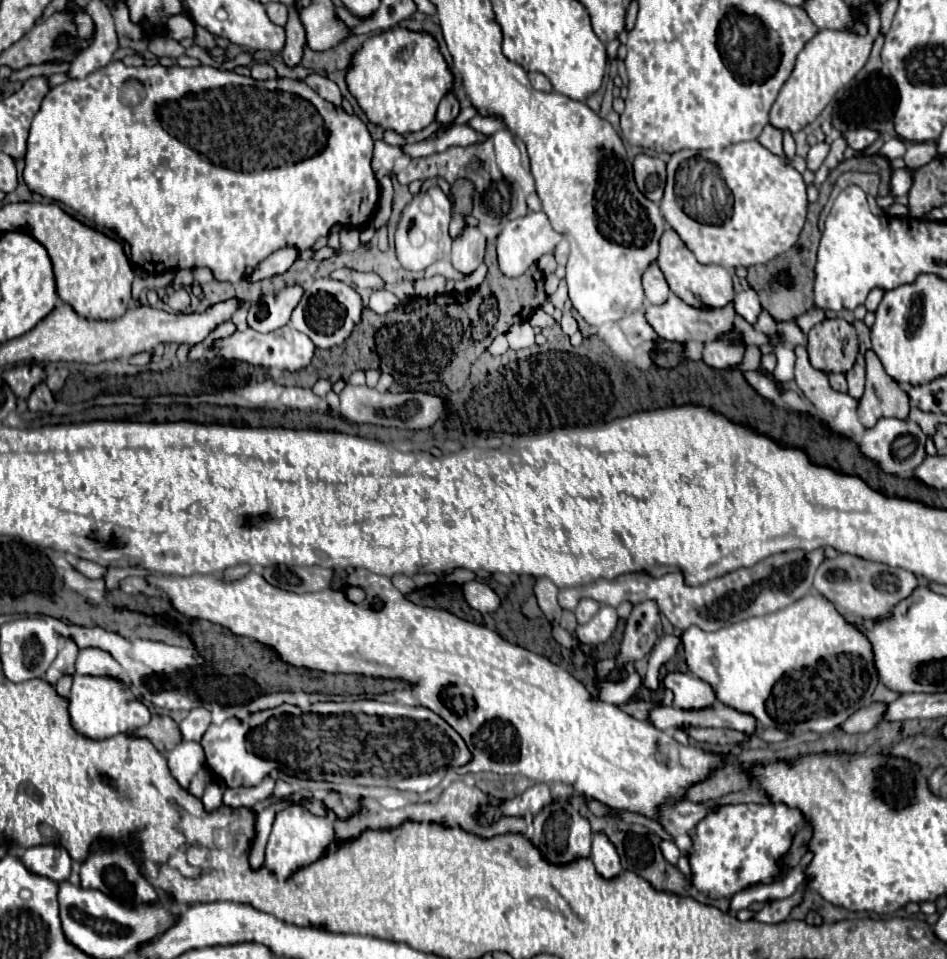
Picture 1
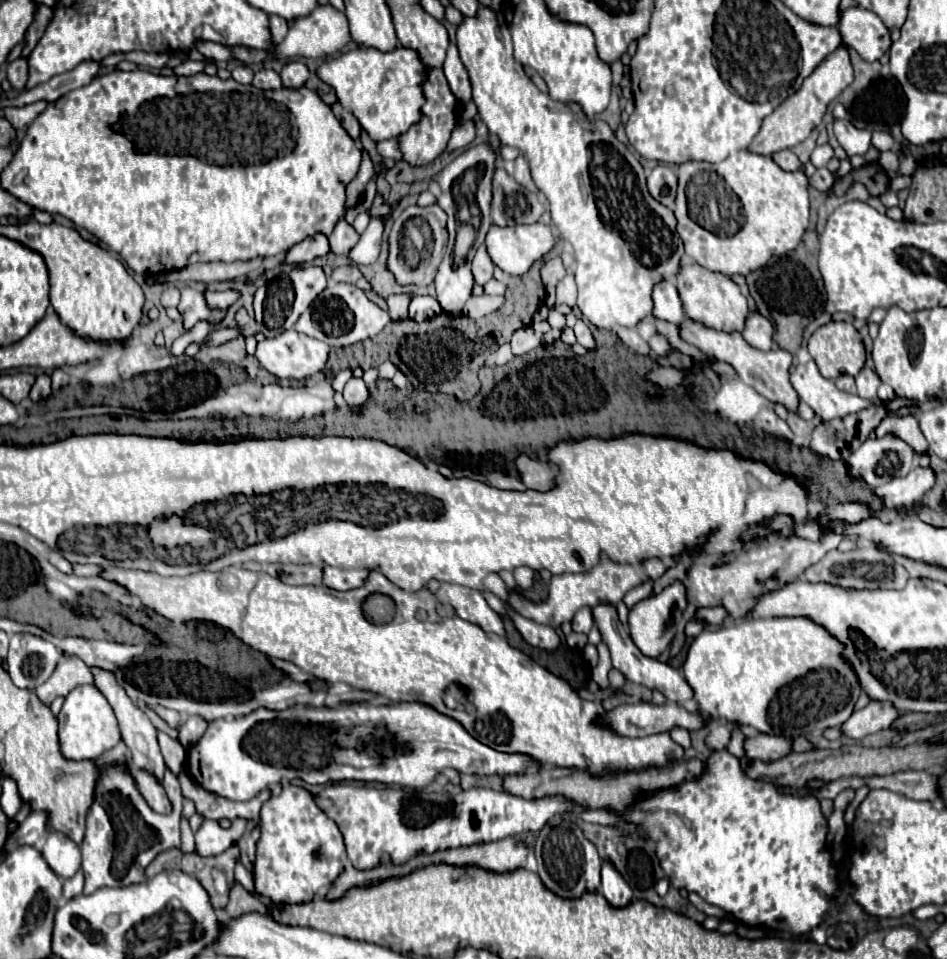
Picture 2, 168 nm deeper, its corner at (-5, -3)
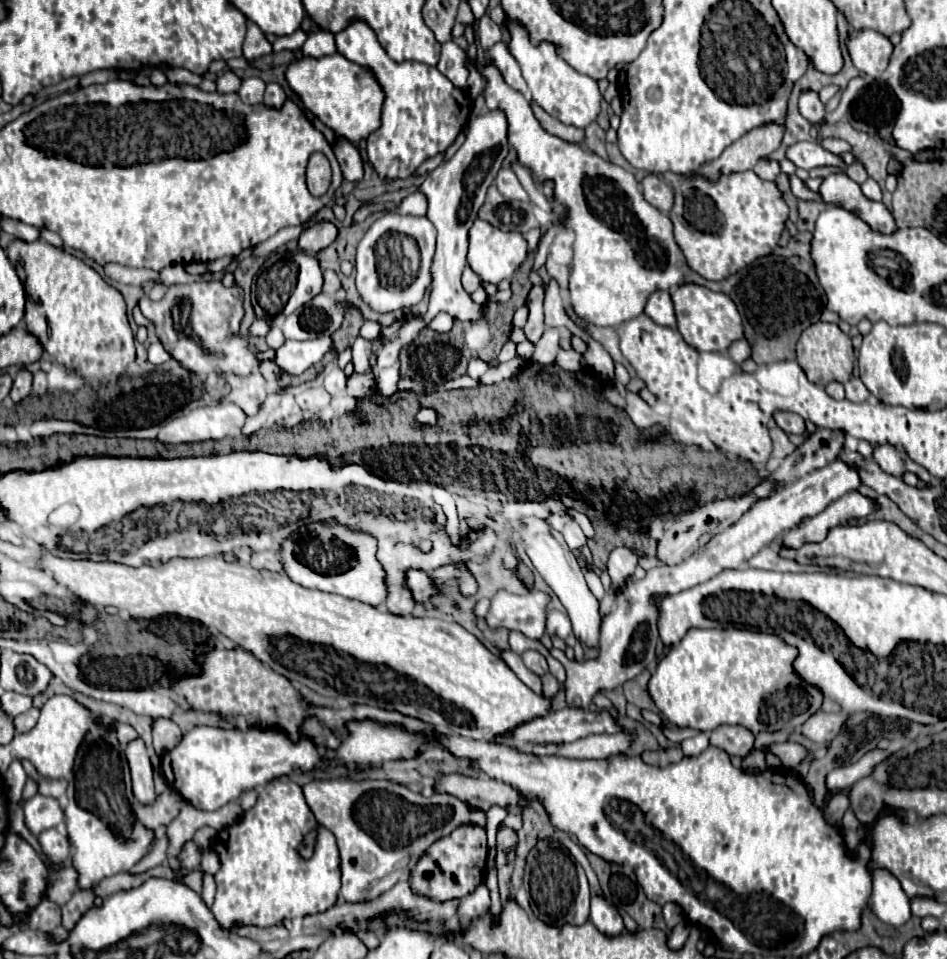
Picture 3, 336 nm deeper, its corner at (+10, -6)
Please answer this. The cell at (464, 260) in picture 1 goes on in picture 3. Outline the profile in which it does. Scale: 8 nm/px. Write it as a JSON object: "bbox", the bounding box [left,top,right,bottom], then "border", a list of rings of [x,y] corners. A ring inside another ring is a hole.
{"bbox":[463,266,481,294],"border":[[[467,266],[467,268],[463,270],[463,288],[465,288],[465,292],[473,294],[473,292],[479,288],[479,284],[481,284],[479,276],[477,276],[477,274]]]}

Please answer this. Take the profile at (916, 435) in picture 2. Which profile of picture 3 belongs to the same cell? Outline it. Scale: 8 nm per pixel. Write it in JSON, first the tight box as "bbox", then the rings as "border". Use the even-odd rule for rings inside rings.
{"bbox":[873,446,931,482],"border":[[[877,446],[873,458],[879,464],[879,468],[891,476],[903,476],[903,472],[909,470],[923,482],[931,482],[931,474],[923,466],[917,466],[905,452],[897,450],[895,446]]]}

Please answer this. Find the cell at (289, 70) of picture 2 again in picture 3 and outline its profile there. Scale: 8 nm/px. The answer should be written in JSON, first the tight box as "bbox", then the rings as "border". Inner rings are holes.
{"bbox":[265,84,285,108],"border":[[[267,84],[267,90],[265,90],[265,106],[271,106],[271,108],[281,108],[285,102],[285,94],[281,90],[279,84]]]}

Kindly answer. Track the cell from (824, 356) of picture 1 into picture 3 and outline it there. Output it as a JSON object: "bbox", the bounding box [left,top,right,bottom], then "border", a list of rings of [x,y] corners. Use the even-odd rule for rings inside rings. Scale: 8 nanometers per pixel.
{"bbox":[797,322,855,388],"border":[[[815,322],[807,330],[803,330],[803,334],[797,342],[797,362],[803,368],[803,372],[807,374],[807,378],[821,388],[833,380],[847,382],[851,378],[853,362],[855,362],[851,338],[847,334],[843,334],[837,324]]]}

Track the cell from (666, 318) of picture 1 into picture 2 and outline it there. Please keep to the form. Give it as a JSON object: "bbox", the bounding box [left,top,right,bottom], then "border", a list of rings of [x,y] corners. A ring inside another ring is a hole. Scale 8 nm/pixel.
{"bbox":[678,317,798,411],"border":[[[686,317],[684,323],[678,325],[680,327],[680,337],[690,343],[690,345],[696,345],[700,351],[704,351],[706,355],[710,357],[716,357],[718,361],[724,361],[724,363],[730,363],[738,377],[750,385],[752,389],[756,389],[762,397],[766,397],[768,401],[772,403],[782,403],[786,409],[792,409],[796,411],[798,407],[798,395],[794,391],[794,387],[790,385],[788,381],[788,369],[792,365],[792,355],[788,351],[782,351],[782,349],[776,349],[776,351],[760,351],[760,349],[754,349],[752,345],[748,345],[742,337],[742,333],[738,331],[732,331],[732,333],[726,333],[726,331],[716,331],[712,327],[706,327],[704,323],[698,323],[698,321],[692,321]]]}

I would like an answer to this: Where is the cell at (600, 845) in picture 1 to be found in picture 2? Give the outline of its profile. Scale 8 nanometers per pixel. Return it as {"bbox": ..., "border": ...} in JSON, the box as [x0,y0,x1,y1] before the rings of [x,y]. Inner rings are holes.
{"bbox":[600,859,632,907],"border":[[[608,859],[602,861],[602,885],[600,885],[600,893],[614,907],[624,907],[624,905],[628,905],[632,901],[632,889],[628,887],[626,879],[616,871],[616,867]]]}

